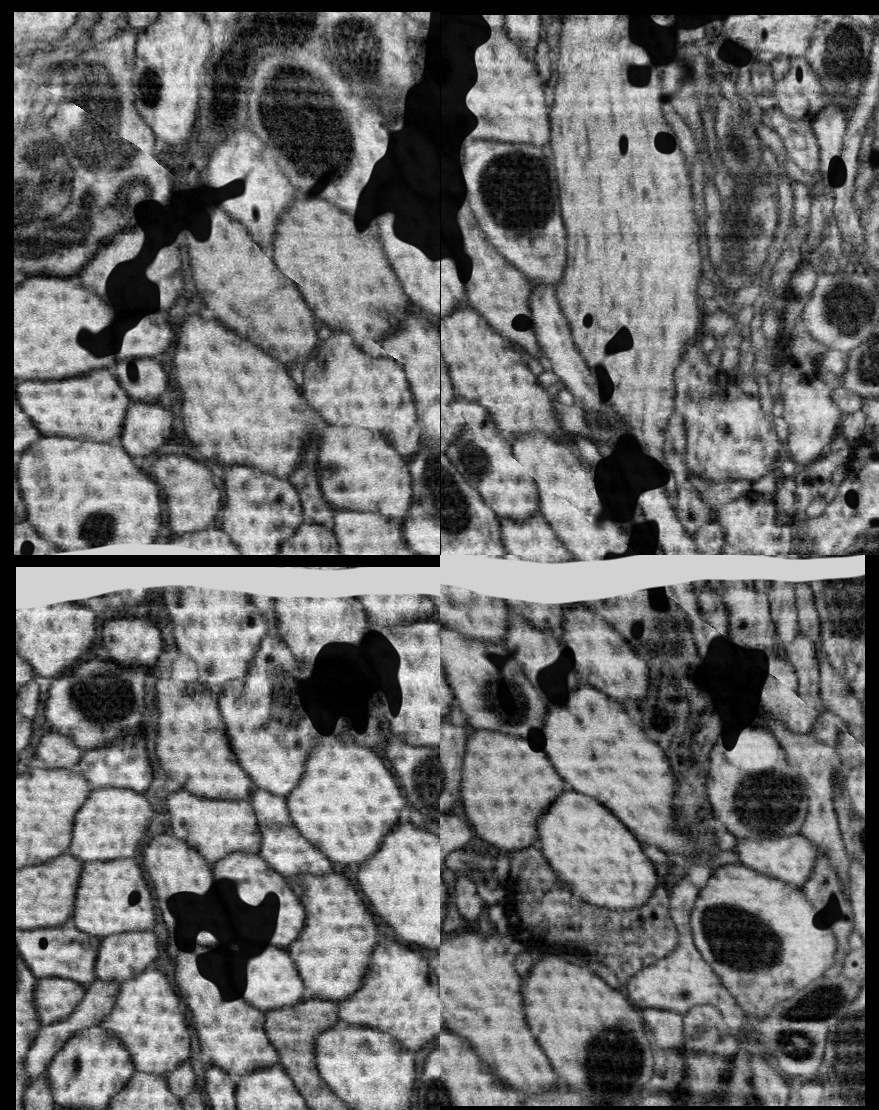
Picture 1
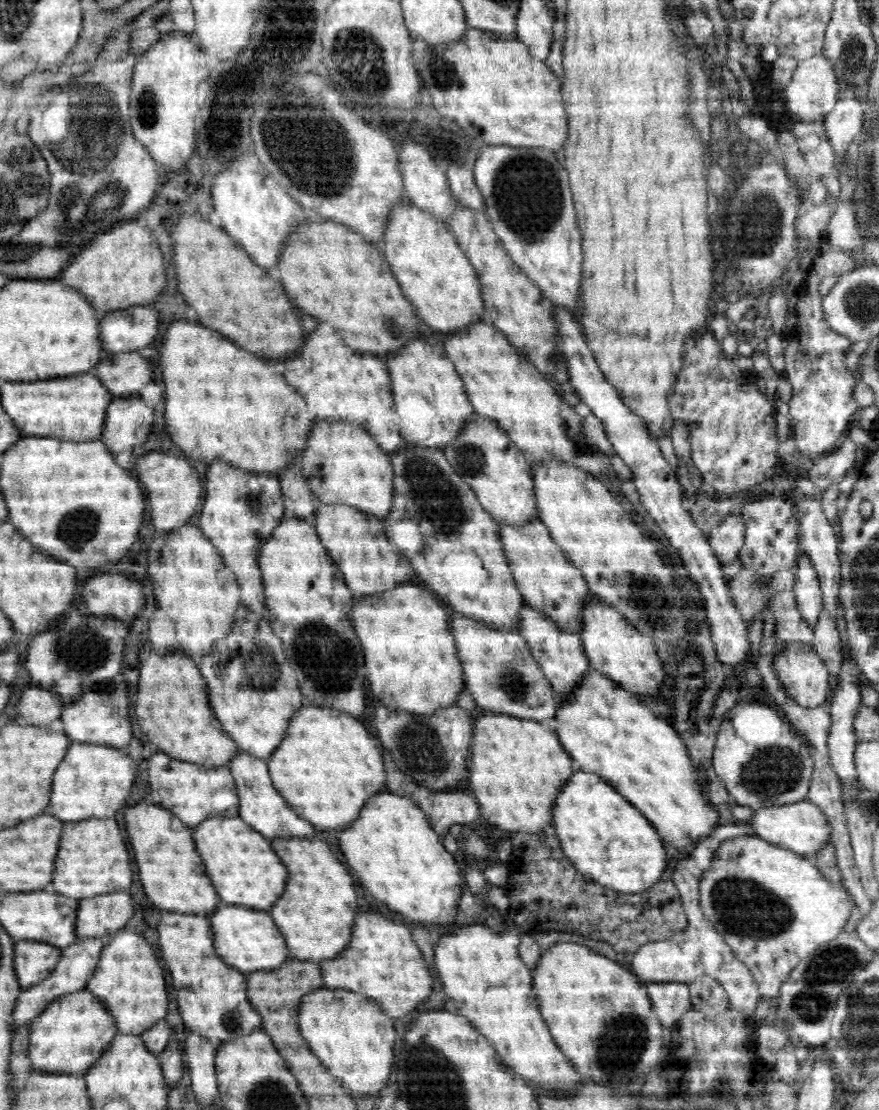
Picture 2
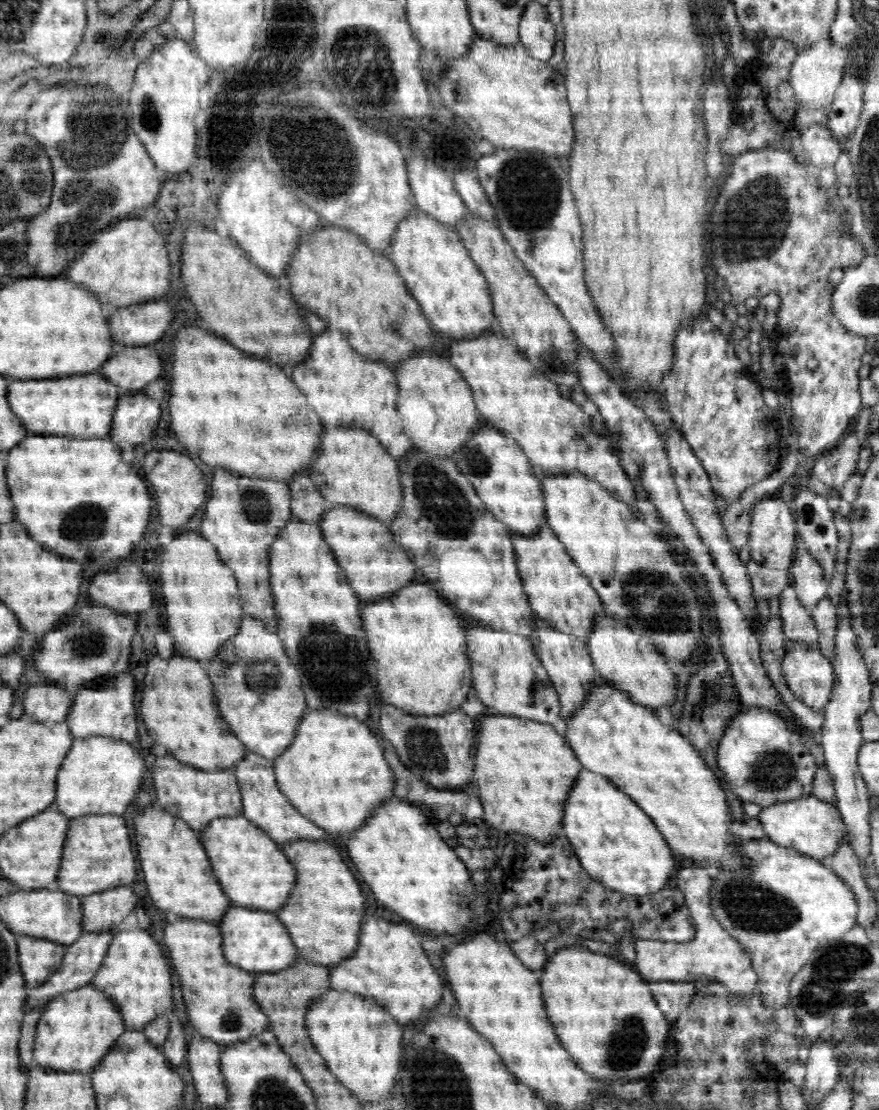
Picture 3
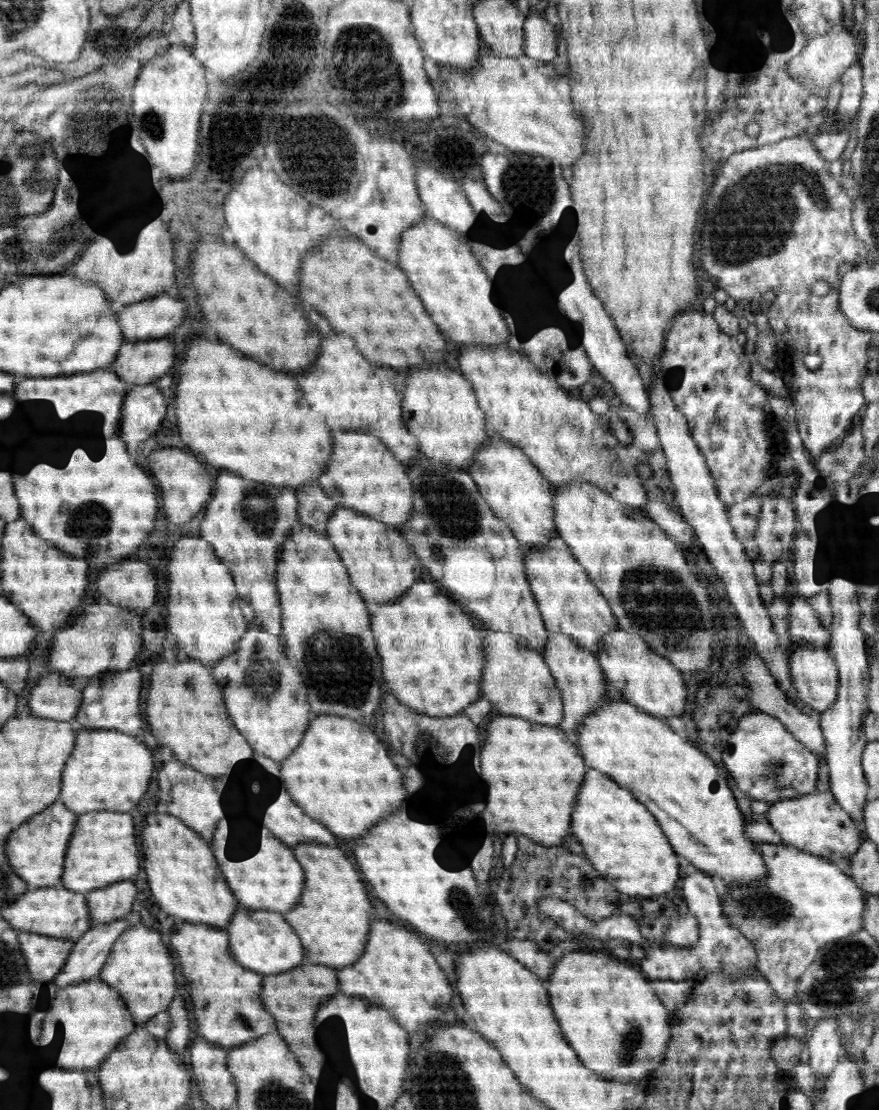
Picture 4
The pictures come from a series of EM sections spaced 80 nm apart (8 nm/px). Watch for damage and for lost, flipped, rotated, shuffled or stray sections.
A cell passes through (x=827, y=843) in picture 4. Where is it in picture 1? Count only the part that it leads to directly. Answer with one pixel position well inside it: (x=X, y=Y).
(x=793, y=858)

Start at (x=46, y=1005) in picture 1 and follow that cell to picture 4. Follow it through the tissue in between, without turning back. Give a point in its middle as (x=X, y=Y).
(x=45, y=956)

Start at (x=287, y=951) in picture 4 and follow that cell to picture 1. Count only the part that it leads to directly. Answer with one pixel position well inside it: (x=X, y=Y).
(x=265, y=977)

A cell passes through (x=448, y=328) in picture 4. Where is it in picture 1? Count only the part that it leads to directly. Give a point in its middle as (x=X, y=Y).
(x=434, y=267)

